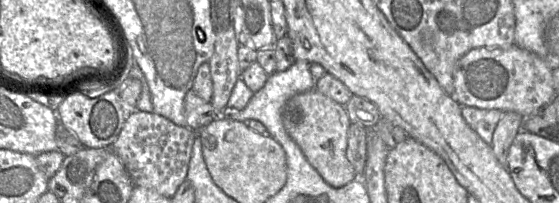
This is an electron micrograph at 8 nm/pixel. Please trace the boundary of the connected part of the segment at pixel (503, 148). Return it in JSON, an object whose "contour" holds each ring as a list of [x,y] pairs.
{"contour":[[[508,111],[499,121],[492,140],[493,152],[502,166],[508,169],[508,155],[516,135],[525,120],[521,114]]]}

